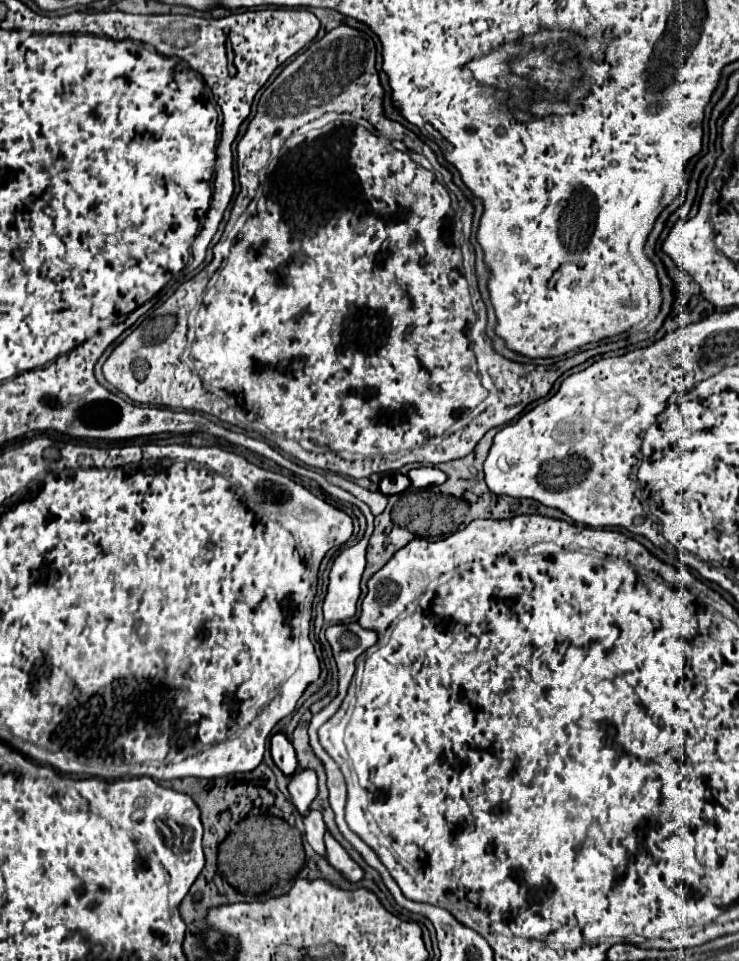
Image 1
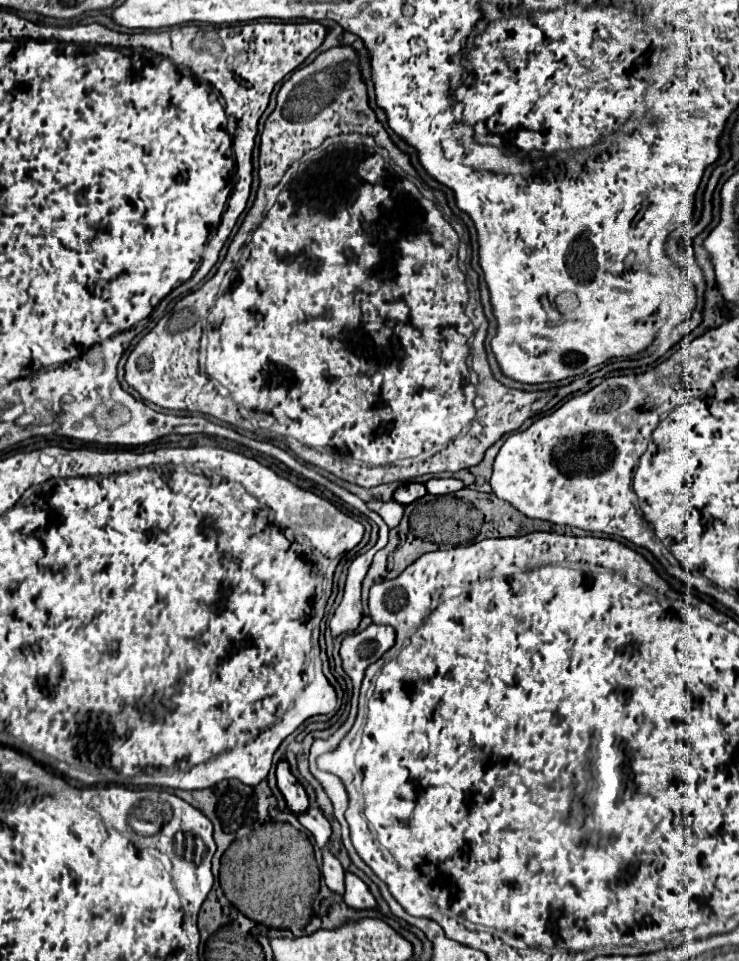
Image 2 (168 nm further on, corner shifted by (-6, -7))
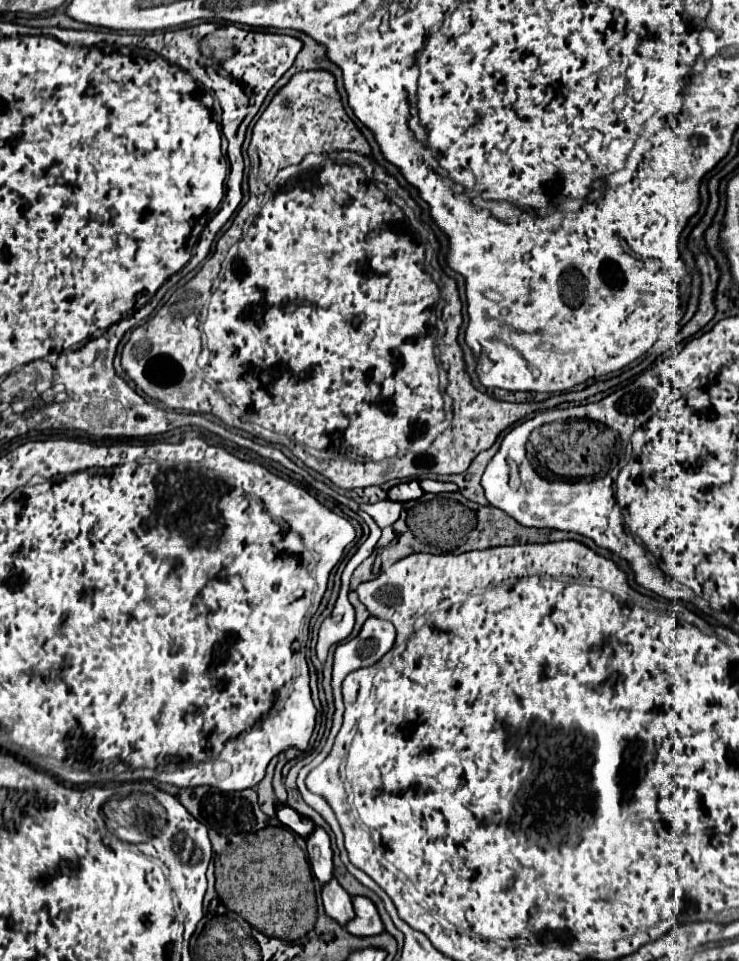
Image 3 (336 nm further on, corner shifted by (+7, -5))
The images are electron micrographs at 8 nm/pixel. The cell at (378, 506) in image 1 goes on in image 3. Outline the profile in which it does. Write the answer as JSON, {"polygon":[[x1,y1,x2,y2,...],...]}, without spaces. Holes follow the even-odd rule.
{"polygon":[[381,500,375,504,361,504,361,510,367,512,377,522,379,528,393,526,401,514,401,508,403,508,403,504,393,502,393,500]]}

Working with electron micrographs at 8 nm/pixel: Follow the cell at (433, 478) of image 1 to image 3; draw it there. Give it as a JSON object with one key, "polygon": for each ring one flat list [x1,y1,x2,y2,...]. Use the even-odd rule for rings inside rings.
{"polygon":[[421,480,423,492,457,492,457,486,451,482,439,482,439,480]]}

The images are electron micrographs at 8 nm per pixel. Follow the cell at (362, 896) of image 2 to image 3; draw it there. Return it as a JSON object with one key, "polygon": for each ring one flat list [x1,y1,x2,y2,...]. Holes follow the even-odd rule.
{"polygon":[[355,896,351,900,353,900,353,908,355,908,355,920,351,920,347,924,347,930,353,936,361,936,361,938,381,934,385,930,385,926,381,922,381,916,379,916,375,904,363,896]]}

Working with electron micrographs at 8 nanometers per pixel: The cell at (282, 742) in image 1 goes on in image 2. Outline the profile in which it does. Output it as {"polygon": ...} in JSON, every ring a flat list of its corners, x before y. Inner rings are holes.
{"polygon":[[280,760,278,768,276,768,276,780,278,780,278,788,284,794,288,808,294,814,300,814,304,810,308,810,308,796,304,786,294,778,288,760]]}

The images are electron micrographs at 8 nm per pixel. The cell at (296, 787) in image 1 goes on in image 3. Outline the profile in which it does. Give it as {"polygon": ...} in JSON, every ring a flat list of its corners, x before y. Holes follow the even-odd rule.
{"polygon":[[315,828,315,832,307,838,307,852,311,860,311,868,315,878,321,884,333,880,333,850,329,842,329,834,323,828]]}

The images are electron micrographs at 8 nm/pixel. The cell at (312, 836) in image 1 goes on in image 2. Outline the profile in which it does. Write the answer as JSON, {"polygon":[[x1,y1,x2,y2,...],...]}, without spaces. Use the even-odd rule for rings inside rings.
{"polygon":[[328,846,322,848,322,876,328,884,330,890,338,892,338,894,344,894,344,868,340,864,340,860,330,852]]}

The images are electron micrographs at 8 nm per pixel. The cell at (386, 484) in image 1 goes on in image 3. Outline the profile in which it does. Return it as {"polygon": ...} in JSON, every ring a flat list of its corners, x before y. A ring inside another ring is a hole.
{"polygon":[[417,480,411,482,401,482,397,486,393,486,389,490,389,498,391,500,399,500,399,502,409,502,409,500,419,500,423,496,423,490,419,486]]}

